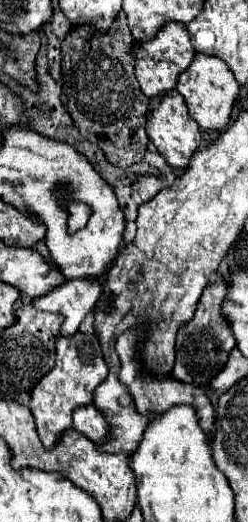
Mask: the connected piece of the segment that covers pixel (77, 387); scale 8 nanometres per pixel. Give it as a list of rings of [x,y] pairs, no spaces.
[[[76,332],[70,338],[64,338],[64,336],[56,338],[56,364],[34,386],[32,398],[28,404],[36,420],[36,432],[40,436],[40,442],[46,448],[52,448],[58,442],[62,430],[72,426],[72,410],[92,402],[92,392],[106,378],[106,374],[108,374],[108,368],[102,358],[102,350],[100,350],[100,344],[96,342],[96,336]]]

